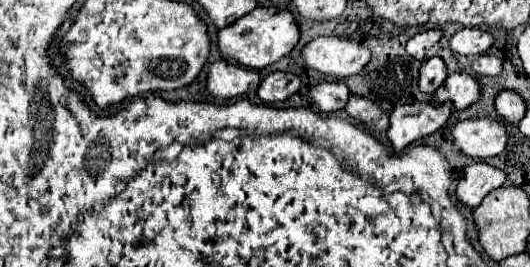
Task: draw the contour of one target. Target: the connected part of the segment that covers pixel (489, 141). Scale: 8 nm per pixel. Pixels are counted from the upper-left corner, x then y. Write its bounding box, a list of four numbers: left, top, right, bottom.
[454,118,506,160]

